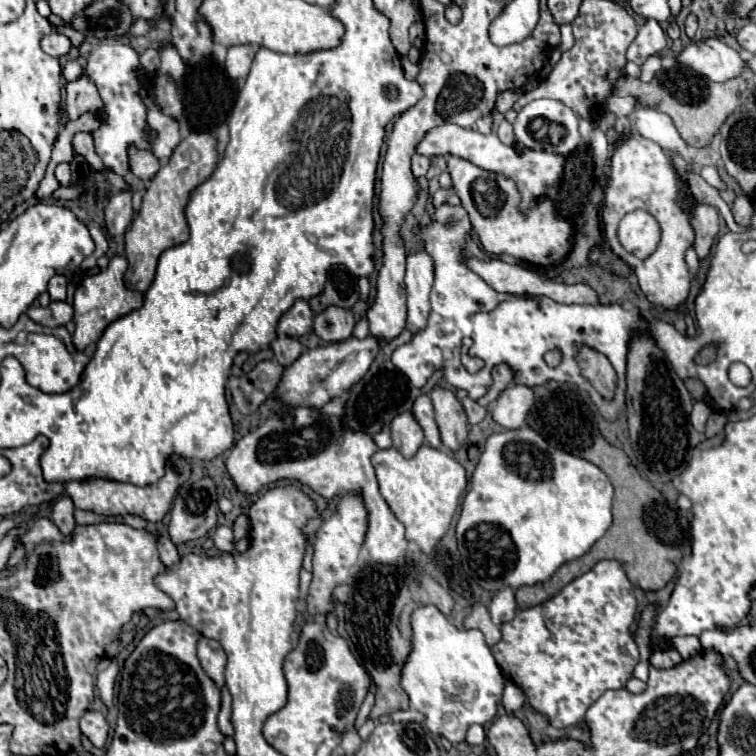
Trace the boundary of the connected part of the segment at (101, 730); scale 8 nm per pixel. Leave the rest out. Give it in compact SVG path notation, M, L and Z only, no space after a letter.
M88 711L86 717L80 719L80 729L82 733L90 739L94 747L104 747L106 737L108 737L108 723L98 711Z

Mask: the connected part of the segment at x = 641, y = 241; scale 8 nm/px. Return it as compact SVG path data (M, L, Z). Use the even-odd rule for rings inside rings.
M638 209L622 217L618 225L618 239L628 253L644 259L656 251L660 241L660 225L652 213Z

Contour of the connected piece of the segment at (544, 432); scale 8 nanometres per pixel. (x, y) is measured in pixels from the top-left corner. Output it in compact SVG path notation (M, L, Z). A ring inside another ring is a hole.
M546 383L536 401L536 411L534 411L534 405L530 409L528 425L532 429L536 429L550 445L564 449L566 453L584 457L586 461L592 461L596 467L600 467L608 475L608 479L614 485L614 507L612 507L614 521L610 525L612 529L608 529L606 535L600 541L596 541L594 547L586 555L582 555L576 561L564 563L550 581L538 583L532 587L520 587L516 591L516 601L518 601L520 609L548 601L560 589L564 589L564 585L568 585L568 581L574 581L576 577L588 573L588 569L592 569L592 565L596 565L596 561L602 561L602 559L620 561L628 579L638 589L642 589L642 591L662 589L674 577L676 567L682 561L684 547L690 541L690 531L686 533L688 523L682 525L678 511L670 509L664 495L658 489L654 489L650 481L640 477L640 473L632 467L628 455L622 449L610 445L600 435L600 431L594 423L594 417L588 409L586 393L578 391L574 385Z

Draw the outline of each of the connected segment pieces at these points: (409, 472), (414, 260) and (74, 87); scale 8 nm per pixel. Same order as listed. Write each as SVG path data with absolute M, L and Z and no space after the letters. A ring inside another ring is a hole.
M422 445L412 459L404 459L396 449L378 451L372 457L380 493L396 519L406 527L406 539L416 543L422 553L430 555L438 541L446 535L450 521L460 503L460 495L466 489L466 471L450 455L428 445Z
M418 251L406 261L406 291L408 291L408 321L406 327L418 333L428 323L430 289L434 281L432 259L426 251Z
M82 75L80 79L66 85L66 107L70 109L88 109L98 99L98 111L102 109L100 95L96 91L96 85L90 81L88 75Z

